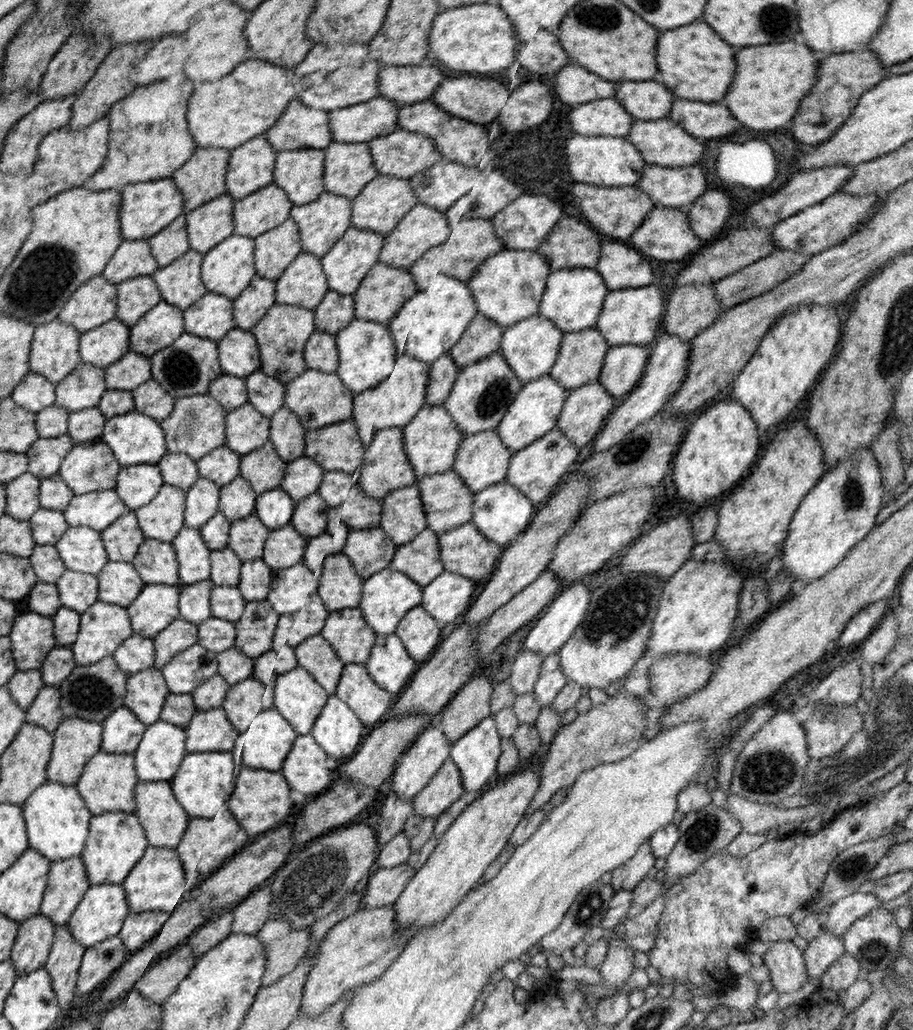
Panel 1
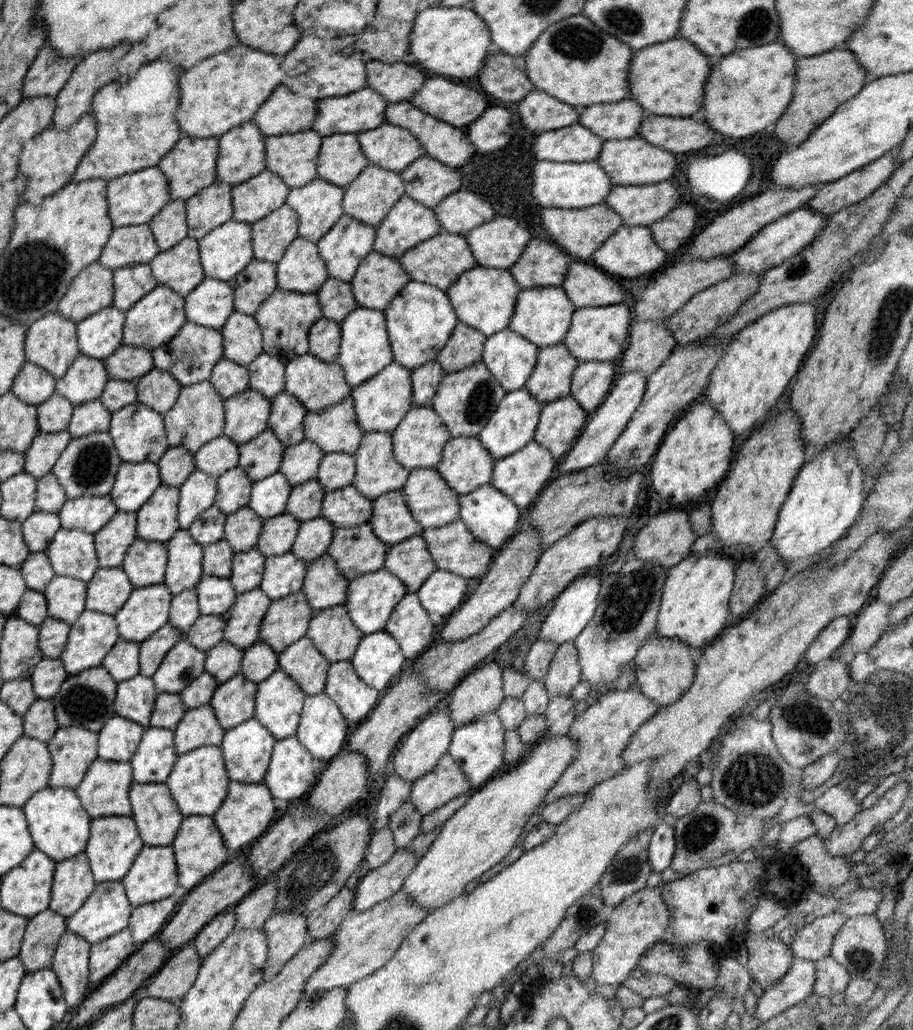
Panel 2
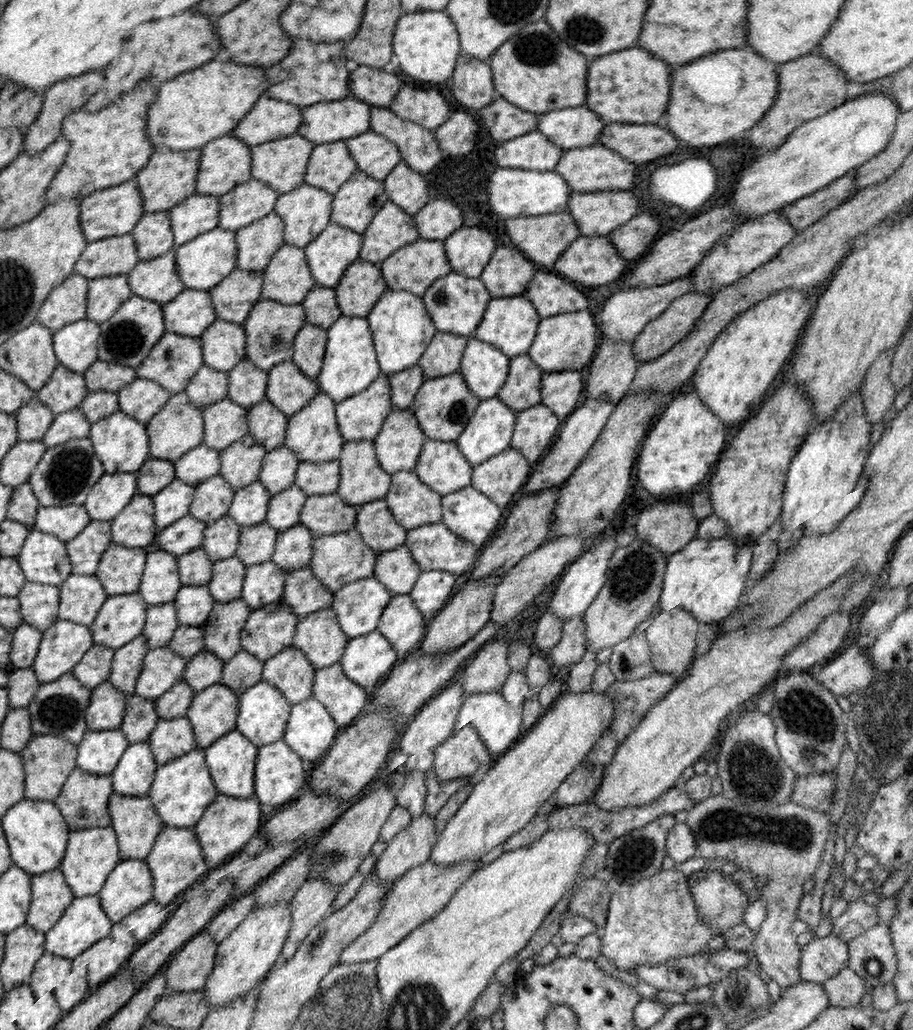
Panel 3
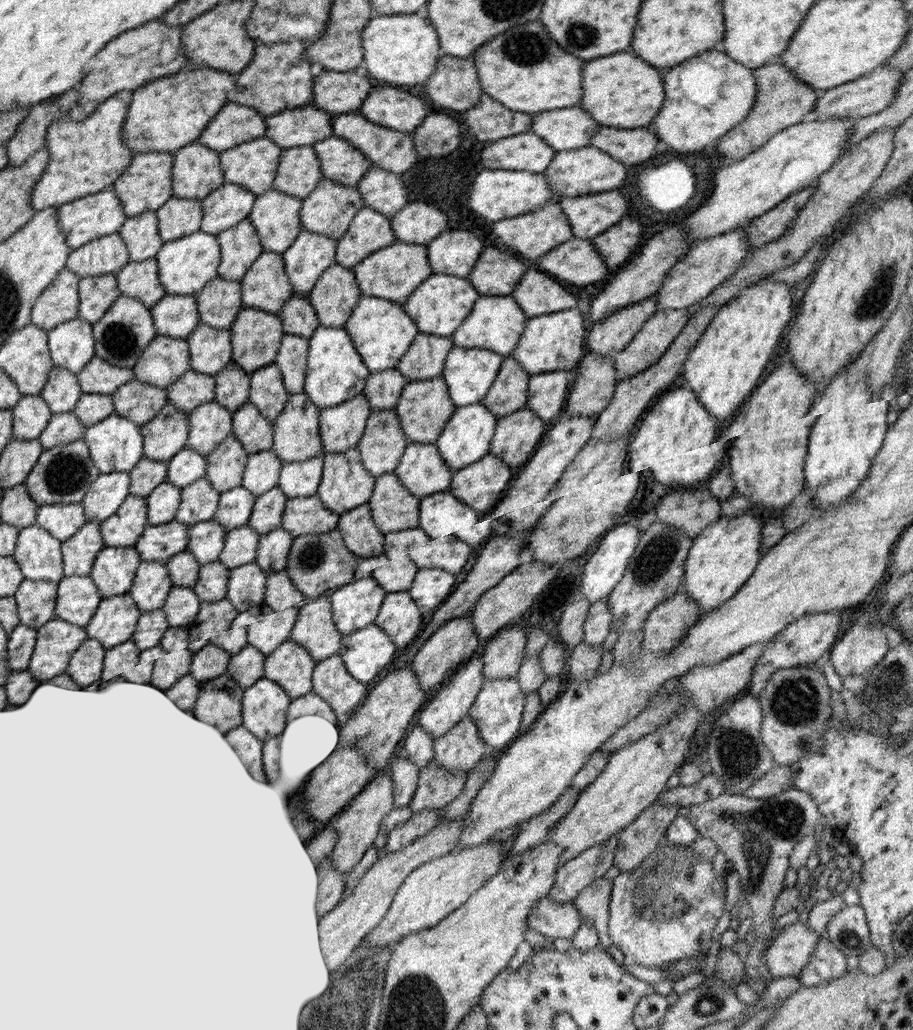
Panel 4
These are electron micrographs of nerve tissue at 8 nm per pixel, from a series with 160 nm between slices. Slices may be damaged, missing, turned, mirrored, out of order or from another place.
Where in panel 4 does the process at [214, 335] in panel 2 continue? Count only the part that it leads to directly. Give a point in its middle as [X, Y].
[166, 359]

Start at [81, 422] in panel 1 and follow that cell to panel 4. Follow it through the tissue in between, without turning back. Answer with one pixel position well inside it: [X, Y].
[63, 429]

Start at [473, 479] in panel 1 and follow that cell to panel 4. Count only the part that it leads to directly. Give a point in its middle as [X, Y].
[422, 470]

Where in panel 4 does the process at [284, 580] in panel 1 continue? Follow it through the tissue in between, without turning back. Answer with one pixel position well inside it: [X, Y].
[246, 587]

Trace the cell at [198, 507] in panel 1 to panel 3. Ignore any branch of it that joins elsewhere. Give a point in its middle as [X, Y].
[173, 503]

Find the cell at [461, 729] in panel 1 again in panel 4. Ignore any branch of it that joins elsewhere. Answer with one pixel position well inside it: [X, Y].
[502, 658]

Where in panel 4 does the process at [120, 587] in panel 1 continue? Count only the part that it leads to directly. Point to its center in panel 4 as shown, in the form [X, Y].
[78, 598]

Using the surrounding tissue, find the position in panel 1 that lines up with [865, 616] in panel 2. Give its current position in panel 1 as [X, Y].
[888, 608]

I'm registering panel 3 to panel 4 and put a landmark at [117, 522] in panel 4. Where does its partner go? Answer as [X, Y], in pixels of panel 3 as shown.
[112, 524]

